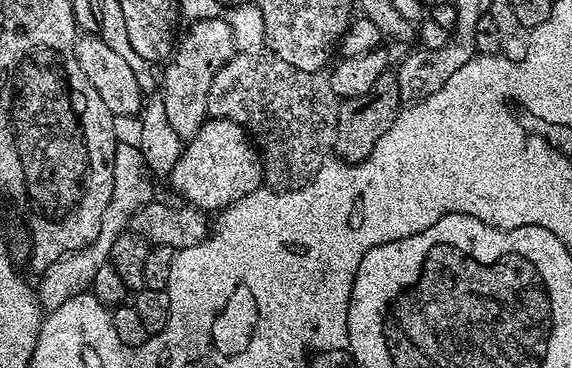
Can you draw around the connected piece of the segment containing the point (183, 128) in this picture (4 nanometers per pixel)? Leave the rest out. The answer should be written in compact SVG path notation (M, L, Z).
M223 18L197 19L189 27L192 28L185 35L183 32L178 46L162 67L164 70L162 98L166 117L170 117L174 133L178 133L184 141L196 135L204 120L209 118L206 97L210 97L210 81L214 81L218 69L223 63L227 63L237 50L232 27Z

